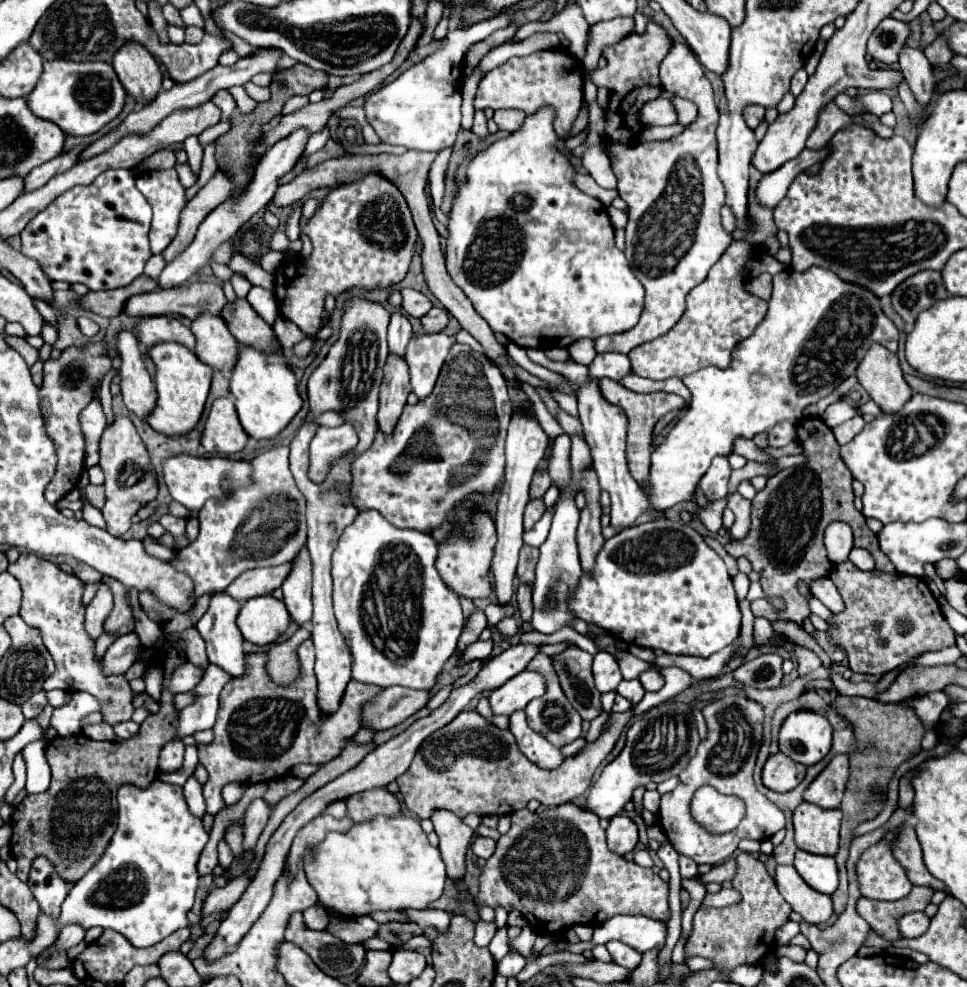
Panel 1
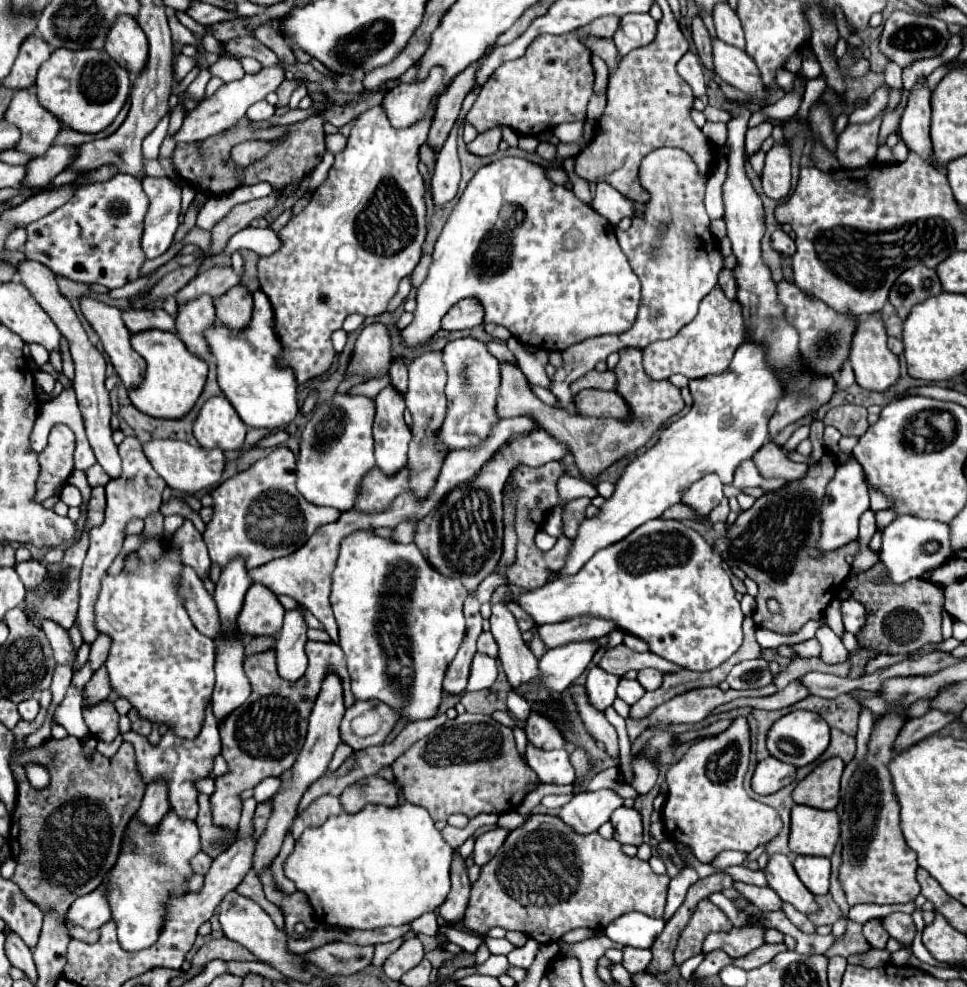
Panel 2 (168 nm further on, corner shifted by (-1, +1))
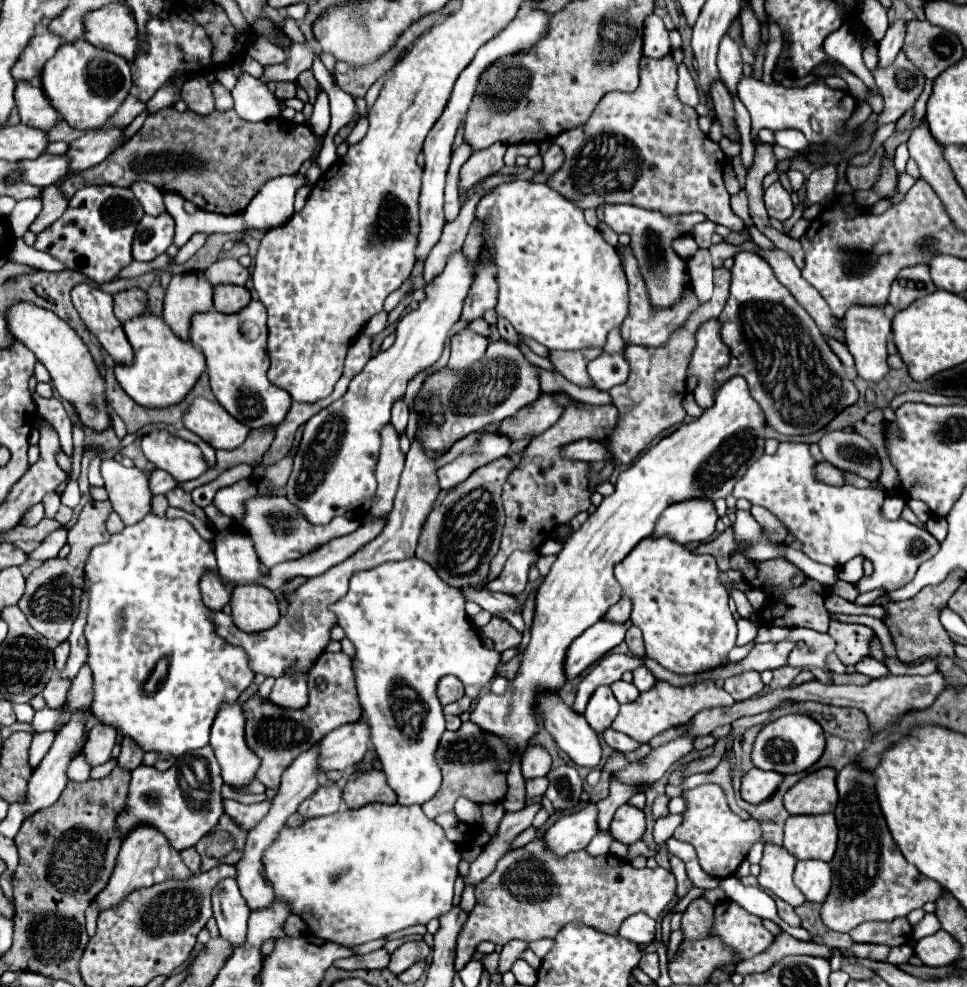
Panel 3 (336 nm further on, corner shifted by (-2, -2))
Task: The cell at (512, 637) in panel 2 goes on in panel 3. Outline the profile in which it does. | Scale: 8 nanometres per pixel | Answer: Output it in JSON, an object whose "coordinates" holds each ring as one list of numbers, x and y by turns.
{"coordinates":[[545,692,539,696,539,714,545,720,545,728,555,738,557,746,577,764,595,768,601,760,599,736,589,728,587,720,575,714,563,704,561,696,555,692]]}

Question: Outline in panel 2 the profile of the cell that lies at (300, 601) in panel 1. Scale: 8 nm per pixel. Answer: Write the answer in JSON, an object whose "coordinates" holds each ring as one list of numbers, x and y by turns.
{"coordinates":[[298,605,298,609,286,611,284,625,278,633,278,643,276,643,278,673,288,681,298,681,304,675,308,665,308,659,304,653,304,643,308,641,306,639,308,625,304,619,306,611,308,609,304,605]]}

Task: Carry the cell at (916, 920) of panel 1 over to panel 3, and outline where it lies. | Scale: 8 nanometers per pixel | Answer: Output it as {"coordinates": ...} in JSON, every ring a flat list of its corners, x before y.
{"coordinates":[[897,918,893,922,863,922,859,928,849,932,853,942,863,944,885,944,889,948,907,944,911,940,911,924,907,918]]}

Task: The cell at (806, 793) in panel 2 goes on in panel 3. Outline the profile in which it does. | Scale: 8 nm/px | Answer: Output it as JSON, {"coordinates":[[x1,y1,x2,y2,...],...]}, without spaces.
{"coordinates":[[821,768,803,776,785,792,783,804,789,814,827,814,837,806,837,772]]}

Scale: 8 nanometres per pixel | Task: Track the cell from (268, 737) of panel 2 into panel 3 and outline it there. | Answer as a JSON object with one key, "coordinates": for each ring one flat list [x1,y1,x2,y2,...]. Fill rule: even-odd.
{"coordinates":[[325,652,319,656,309,674,309,704,303,710,285,710,269,700,253,696,245,706,243,714,247,720,247,744,261,758,261,768,257,780,267,788,279,788,283,770,313,744,319,742,327,732,357,722,361,716,361,706,355,692,355,676,351,670,351,658,343,652],[315,732,315,734,313,734]]}

